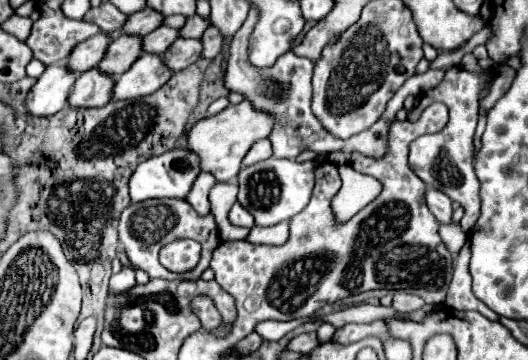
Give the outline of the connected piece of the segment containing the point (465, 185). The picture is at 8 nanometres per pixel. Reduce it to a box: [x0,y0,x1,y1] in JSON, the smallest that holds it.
[408,66,487,232]

